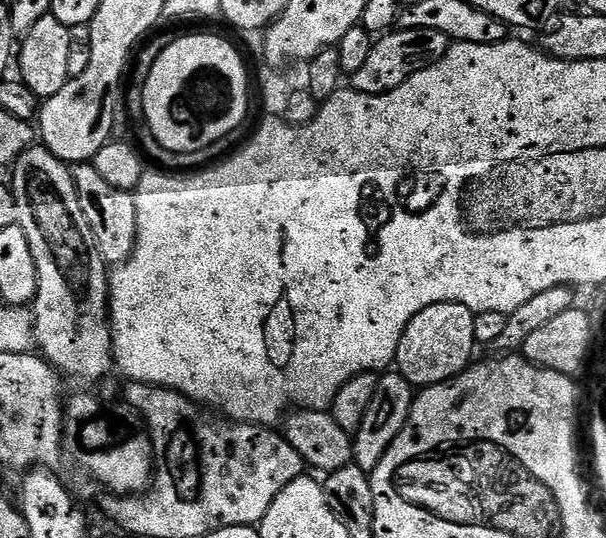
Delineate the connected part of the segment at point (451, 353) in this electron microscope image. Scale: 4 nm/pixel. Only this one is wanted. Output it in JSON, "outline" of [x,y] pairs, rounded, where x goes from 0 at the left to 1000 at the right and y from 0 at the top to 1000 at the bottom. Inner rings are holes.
{"outline":[[[759,563],[708,567],[708,574],[695,574],[695,582],[675,597],[662,626],[662,641],[655,641],[650,680],[657,695],[667,697],[685,723],[752,704],[761,691],[779,680],[785,665],[787,639],[781,626],[784,589],[785,580]]]}

